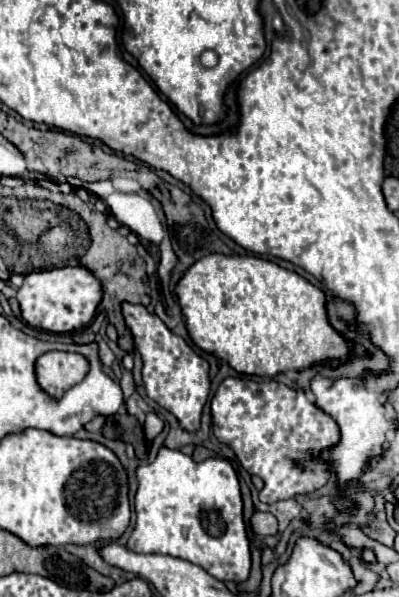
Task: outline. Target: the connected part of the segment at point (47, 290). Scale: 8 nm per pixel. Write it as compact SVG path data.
M62 267L50 271L28 273L24 285L18 289L22 317L32 327L40 327L52 333L68 333L88 325L102 299L102 287L98 279L84 267Z

